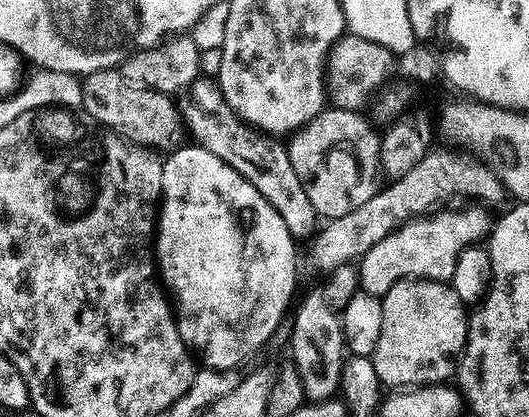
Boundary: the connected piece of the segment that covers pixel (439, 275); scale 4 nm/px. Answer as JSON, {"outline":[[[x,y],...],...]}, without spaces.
{"outline":[[[469,206],[466,212],[453,212],[450,216],[429,214],[409,221],[387,234],[381,242],[375,242],[371,250],[359,261],[359,288],[369,296],[380,298],[395,282],[400,280],[452,281],[455,262],[465,248],[474,247],[488,237],[491,216],[481,206]]]}

